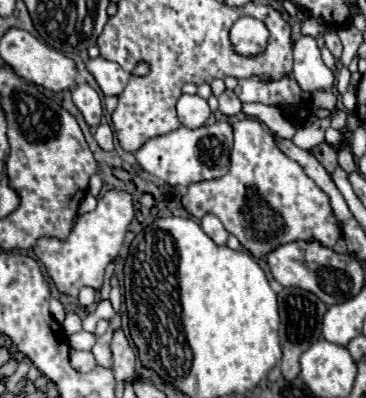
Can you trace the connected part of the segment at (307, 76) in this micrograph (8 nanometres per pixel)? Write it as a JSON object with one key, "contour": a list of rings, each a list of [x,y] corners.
{"contour":[[[302,35],[294,43],[294,79],[298,85],[306,91],[318,91],[318,89],[330,89],[334,85],[334,73],[328,69],[322,61],[320,47],[314,37]]]}

